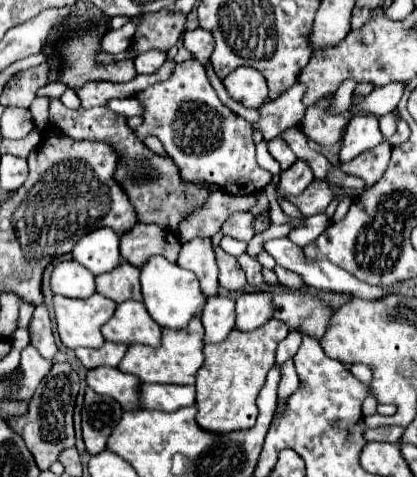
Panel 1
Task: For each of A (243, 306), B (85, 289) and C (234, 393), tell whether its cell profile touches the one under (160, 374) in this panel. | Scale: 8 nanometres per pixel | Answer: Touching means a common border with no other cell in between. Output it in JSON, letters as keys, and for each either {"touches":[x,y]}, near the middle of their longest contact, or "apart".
{"A":"apart","B":"apart","C":{"touches":[202,364]}}

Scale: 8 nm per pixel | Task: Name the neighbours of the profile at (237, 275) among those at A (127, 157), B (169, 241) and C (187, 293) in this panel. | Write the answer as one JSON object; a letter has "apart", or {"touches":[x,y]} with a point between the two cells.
{"A":"apart","B":"apart","C":"apart"}

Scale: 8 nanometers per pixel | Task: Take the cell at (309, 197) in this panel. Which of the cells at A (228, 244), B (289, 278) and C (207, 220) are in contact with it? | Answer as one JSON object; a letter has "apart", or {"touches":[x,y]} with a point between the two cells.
{"A":"apart","B":"apart","C":"apart"}

